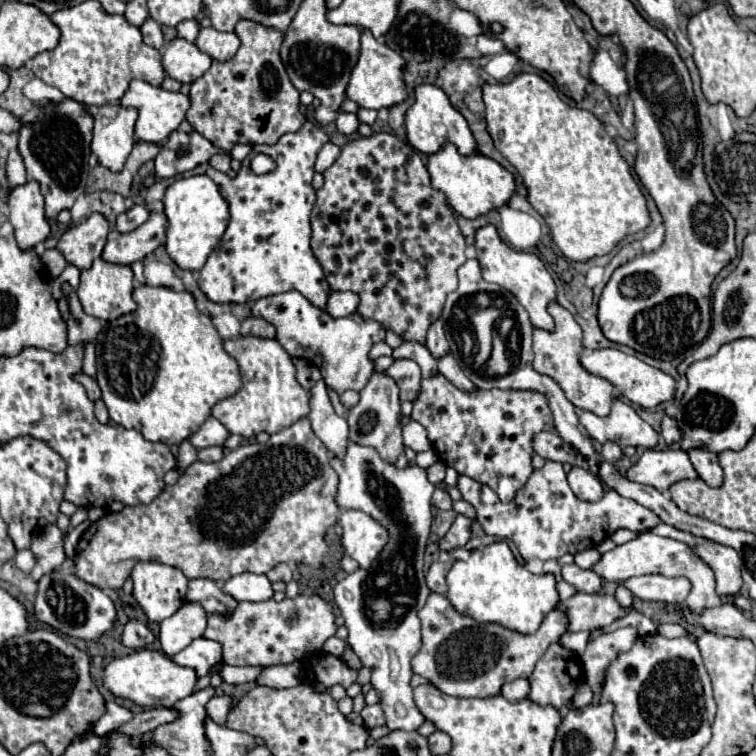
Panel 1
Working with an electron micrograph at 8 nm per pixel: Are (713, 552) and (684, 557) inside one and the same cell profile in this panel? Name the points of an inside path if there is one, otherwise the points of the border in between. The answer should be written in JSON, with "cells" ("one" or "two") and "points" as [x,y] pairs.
{"cells":"two","points":[[653,533],[661,537],[668,537],[686,543],[693,550],[693,553],[701,561],[704,561],[711,568],[711,571],[714,571],[717,592]]}

